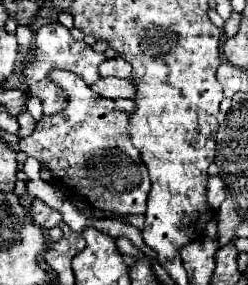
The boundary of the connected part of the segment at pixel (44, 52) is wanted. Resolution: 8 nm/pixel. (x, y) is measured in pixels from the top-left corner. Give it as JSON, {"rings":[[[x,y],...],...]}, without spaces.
{"rings":[[[59,22],[53,24],[45,24],[37,30],[35,34],[35,54],[33,60],[27,64],[27,68],[23,70],[25,74],[25,82],[27,82],[27,96],[37,96],[43,104],[43,114],[55,114],[61,112],[65,106],[65,96],[63,92],[47,78],[51,68],[63,68],[63,70],[71,70],[77,76],[81,76],[87,84],[93,84],[95,78],[99,80],[99,72],[97,66],[105,60],[105,54],[93,52],[91,46],[87,46],[81,40],[75,40],[69,30],[65,26],[61,26]]]}

